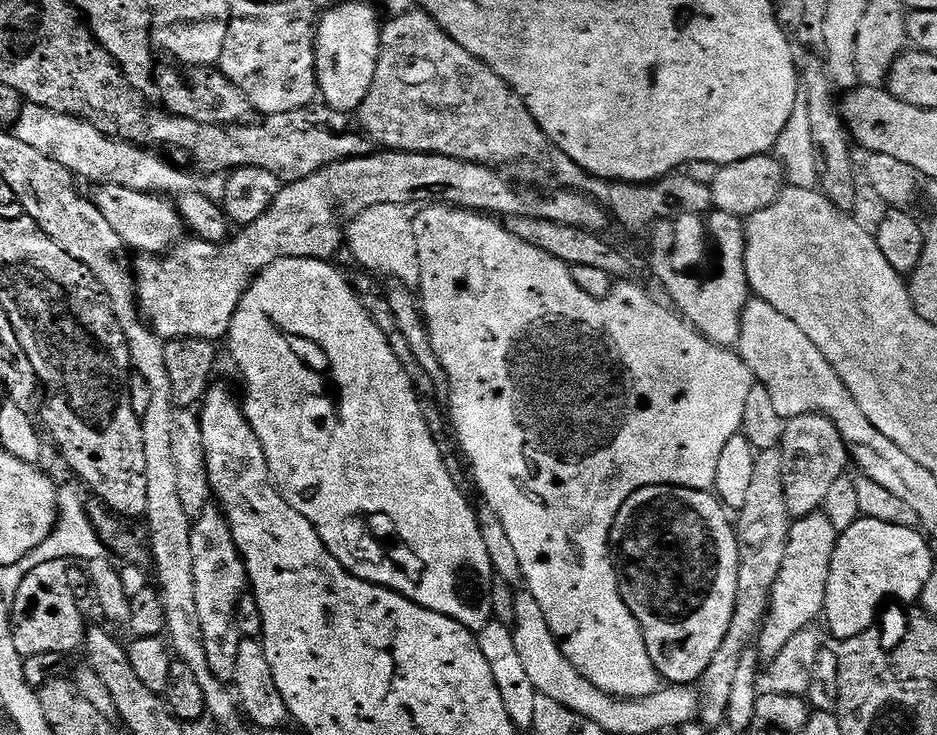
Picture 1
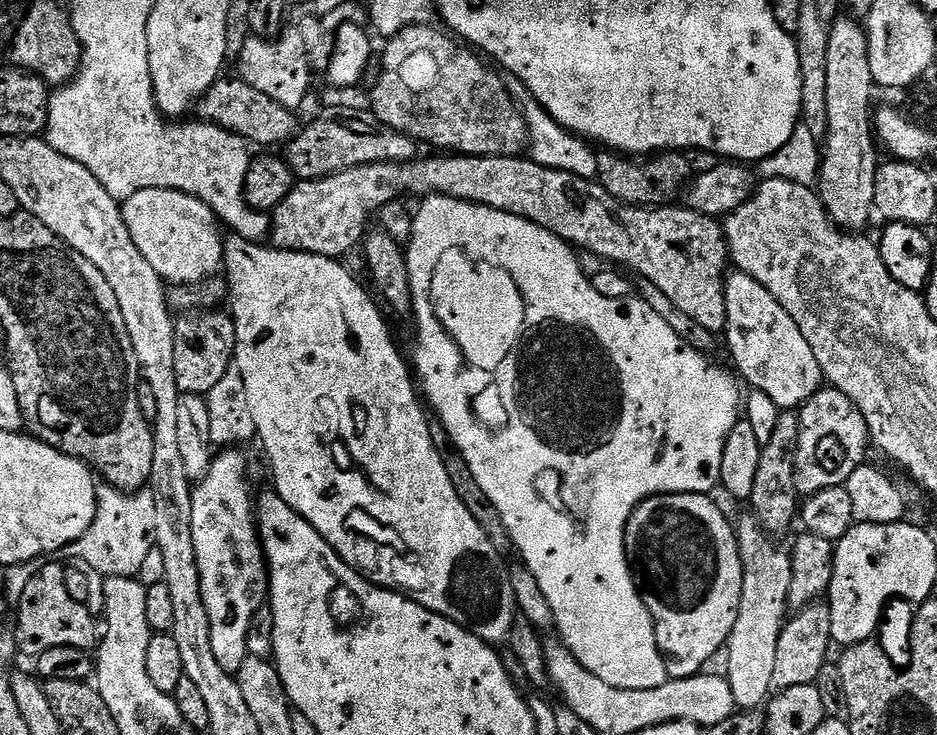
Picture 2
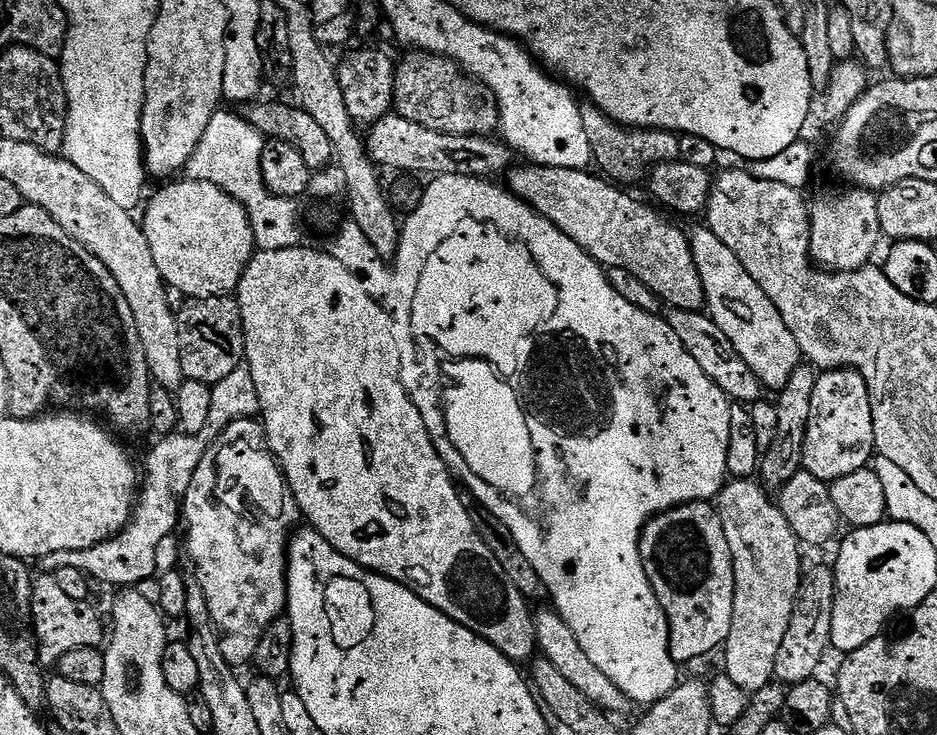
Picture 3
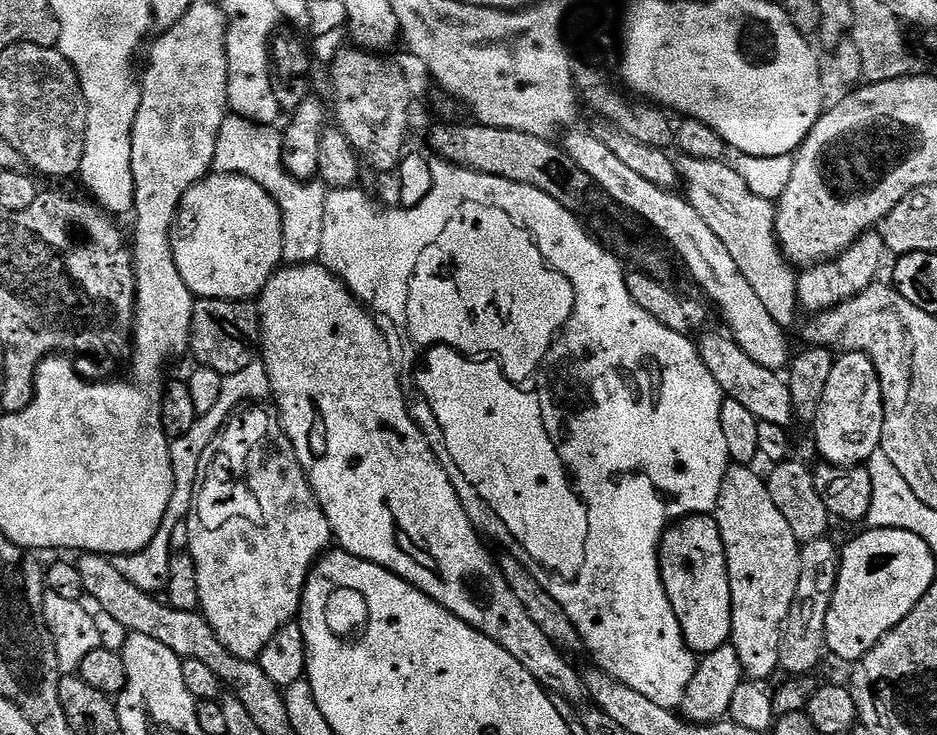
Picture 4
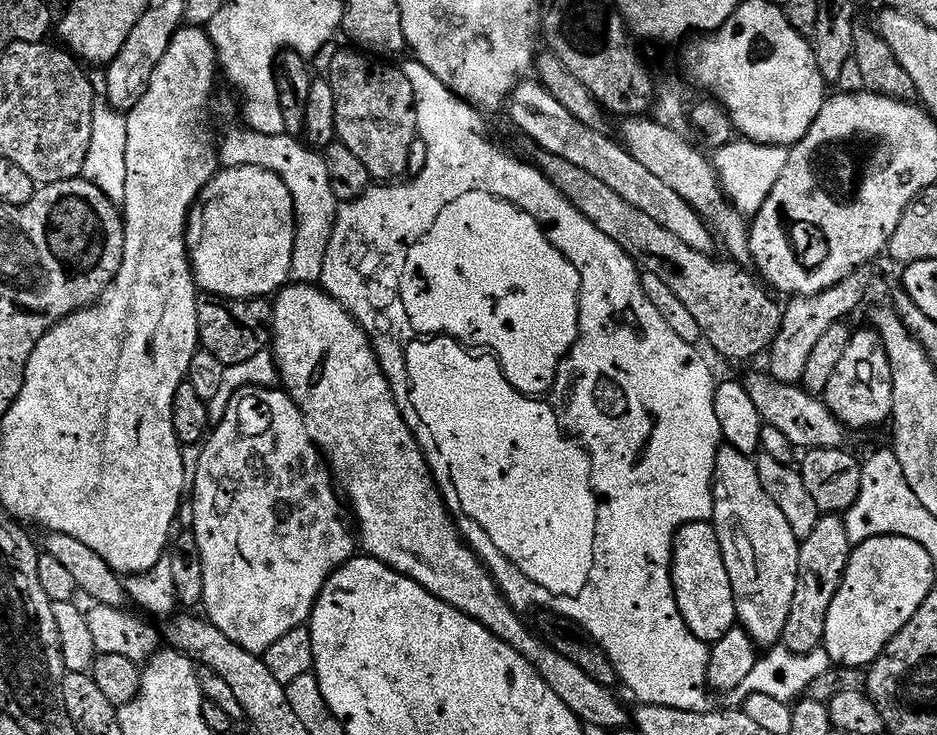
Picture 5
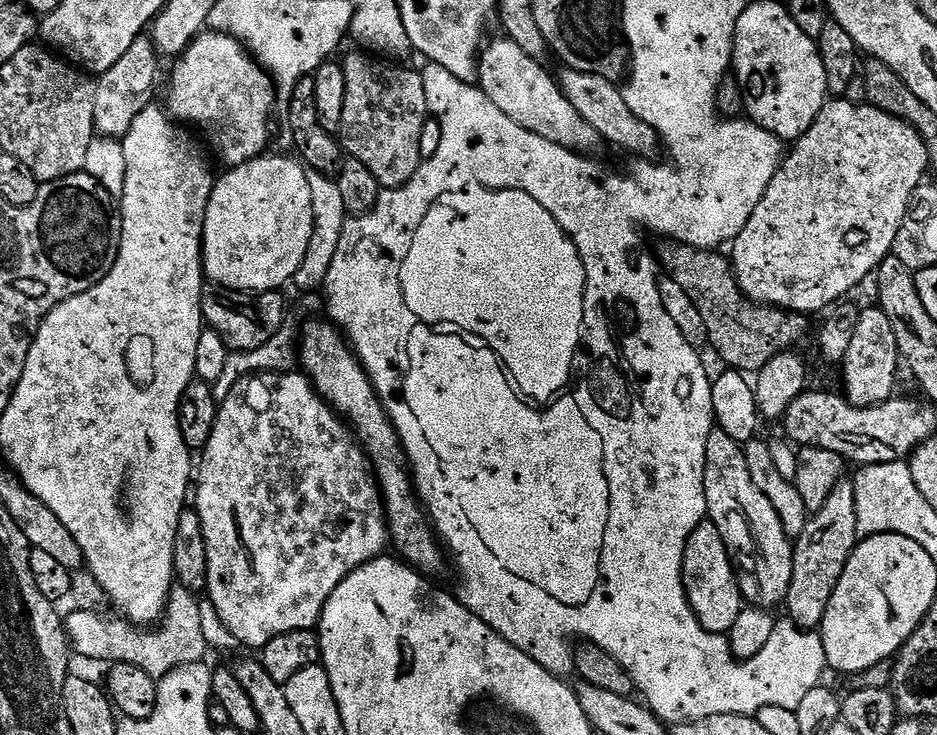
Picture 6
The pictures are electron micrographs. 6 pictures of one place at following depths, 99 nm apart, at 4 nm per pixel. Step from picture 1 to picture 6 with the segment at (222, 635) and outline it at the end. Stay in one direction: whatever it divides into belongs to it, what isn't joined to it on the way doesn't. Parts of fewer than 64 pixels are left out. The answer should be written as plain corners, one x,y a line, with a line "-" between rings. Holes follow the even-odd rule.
299,371
262,372
254,376
244,376
230,390
225,400
219,401
216,409
216,421
209,442
202,451
204,461
198,464
198,483
194,488
194,510
200,515
202,532
206,538
206,556
208,558
207,599
212,600
227,630
245,649
263,650
272,639
291,631
315,629
320,622
326,602
338,590
340,583
358,566
385,555
390,544
388,518
384,515
384,498
380,494
380,485
368,459
364,445
359,443
351,427
338,415
335,408
322,399
311,380

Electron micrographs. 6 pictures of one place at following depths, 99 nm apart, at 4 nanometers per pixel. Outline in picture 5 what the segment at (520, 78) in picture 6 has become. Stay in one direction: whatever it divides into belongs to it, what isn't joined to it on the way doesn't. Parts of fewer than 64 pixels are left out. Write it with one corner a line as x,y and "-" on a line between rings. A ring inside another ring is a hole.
529,78
523,83
516,85
510,97
510,107
512,106
512,120
533,140
537,149
558,154
566,158
566,162
574,162
574,166
579,166
581,170
586,170
586,174
594,174
594,178
599,178
601,182
606,182
614,194
619,194
621,198
626,198
630,206
638,206
638,210
646,210
658,226
666,226
674,238
682,238
690,250
711,253
714,233
709,225
697,212
686,202
686,198
681,198
679,194
674,194
670,186
664,185
655,174
650,174
642,162
635,160
629,152
624,149
623,143
619,139
608,137
607,131
599,132
590,130
590,126
584,126
570,110
558,102
545,90
544,85
535,79

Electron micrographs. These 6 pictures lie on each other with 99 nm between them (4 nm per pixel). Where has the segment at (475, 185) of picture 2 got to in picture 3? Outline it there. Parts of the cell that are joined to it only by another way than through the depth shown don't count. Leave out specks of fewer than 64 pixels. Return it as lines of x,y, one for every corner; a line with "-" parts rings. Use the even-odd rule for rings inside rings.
513,167
507,173
508,191
558,226
566,238
578,242
605,269
630,270
669,309
699,312
705,307
704,287
694,264
689,233
671,224
663,211
647,208
628,193
631,191
599,175
591,176
588,170
525,167

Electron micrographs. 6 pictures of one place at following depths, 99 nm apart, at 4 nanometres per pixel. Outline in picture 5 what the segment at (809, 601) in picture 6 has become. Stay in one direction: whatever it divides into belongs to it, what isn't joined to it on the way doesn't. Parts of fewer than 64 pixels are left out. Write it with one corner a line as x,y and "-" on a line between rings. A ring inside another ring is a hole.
836,514
821,515
818,526
803,540
798,558
798,590
794,590
794,602
790,606
790,618
786,618
783,647
803,656
821,647
826,634
826,614
836,602
836,591
844,582
844,571
850,563
854,545
846,538
846,526

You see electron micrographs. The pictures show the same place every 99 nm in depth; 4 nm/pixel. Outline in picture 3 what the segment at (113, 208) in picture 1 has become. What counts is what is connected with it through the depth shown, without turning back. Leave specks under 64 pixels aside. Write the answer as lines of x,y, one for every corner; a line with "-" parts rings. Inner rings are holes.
180,178
165,184
168,185
153,194
148,209
146,204
142,215
146,242
150,242
150,254
154,254
154,262
158,262
158,270
165,285
172,290
177,288
184,298
210,298
235,293
244,271
258,251
256,231
252,228
246,210
237,200
230,198
226,190
214,186
214,182

